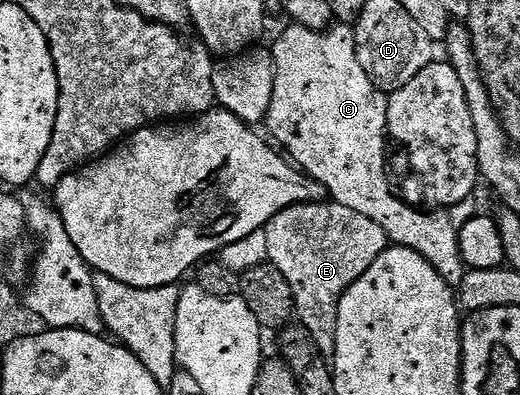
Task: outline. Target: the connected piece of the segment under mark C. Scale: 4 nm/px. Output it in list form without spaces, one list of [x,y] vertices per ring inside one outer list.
[[[335,23],[325,30],[305,28],[302,24],[289,27],[284,29],[282,37],[272,44],[274,89],[264,124],[265,127],[270,127],[269,135],[272,140],[274,135],[273,143],[305,175],[324,185],[333,203],[348,206],[348,210],[356,210],[356,214],[364,214],[364,218],[372,218],[372,222],[376,222],[376,226],[384,230],[391,245],[420,254],[420,258],[428,261],[451,286],[456,286],[462,281],[464,271],[458,245],[458,230],[478,214],[477,197],[469,196],[464,201],[451,205],[447,211],[421,212],[420,209],[405,204],[400,197],[394,196],[393,190],[390,189],[390,180],[386,177],[388,96],[374,85],[368,74],[364,74],[364,66],[360,66],[360,58],[356,54],[353,27],[340,23]]]

